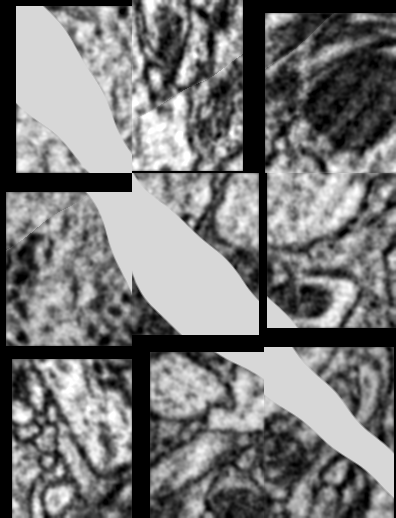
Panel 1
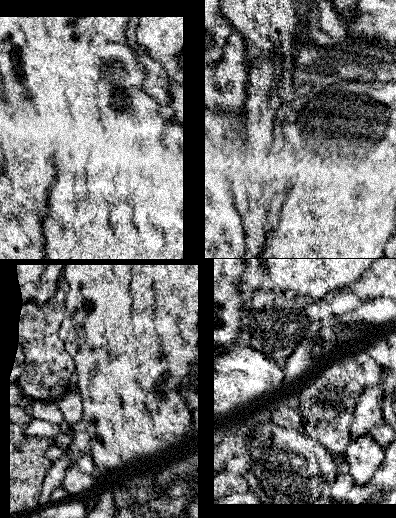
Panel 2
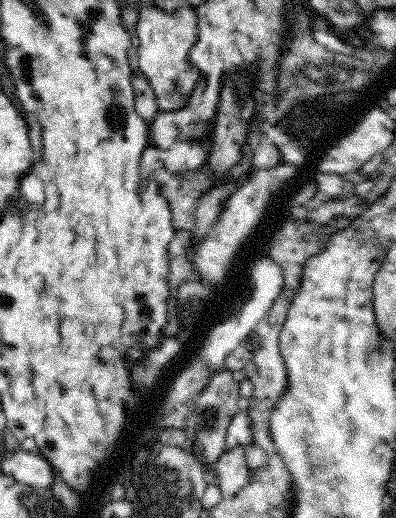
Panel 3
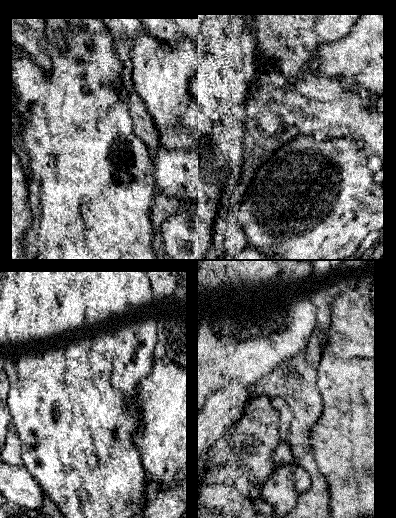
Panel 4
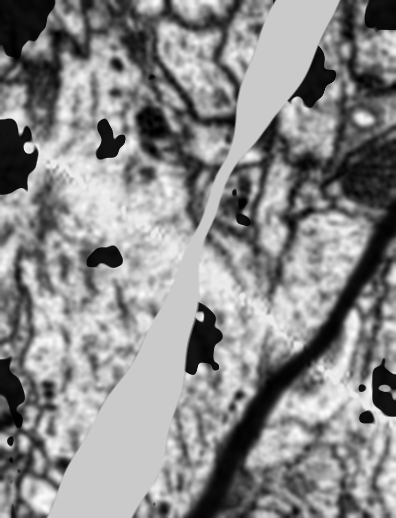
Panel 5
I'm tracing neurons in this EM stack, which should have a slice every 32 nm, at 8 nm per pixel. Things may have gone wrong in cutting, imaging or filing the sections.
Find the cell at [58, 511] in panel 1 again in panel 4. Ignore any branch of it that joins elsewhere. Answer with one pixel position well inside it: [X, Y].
[18, 488]

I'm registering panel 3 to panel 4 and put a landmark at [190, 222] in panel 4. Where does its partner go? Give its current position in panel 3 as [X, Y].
[190, 142]

